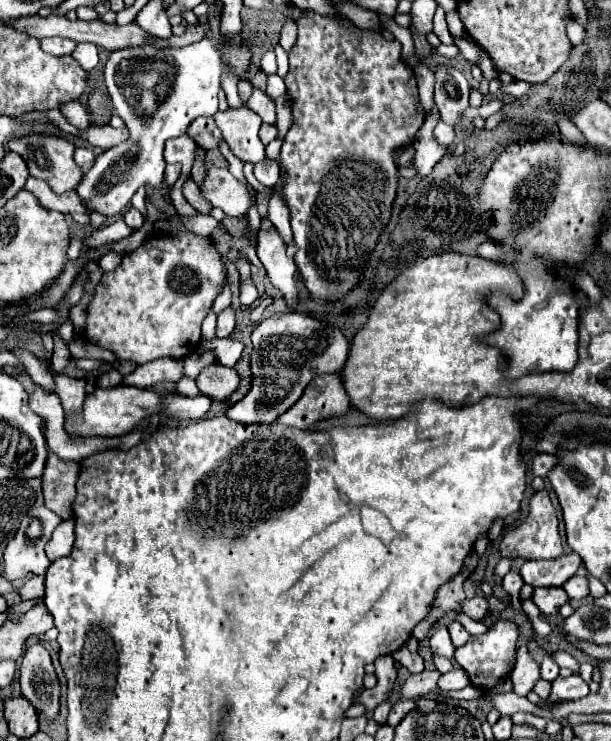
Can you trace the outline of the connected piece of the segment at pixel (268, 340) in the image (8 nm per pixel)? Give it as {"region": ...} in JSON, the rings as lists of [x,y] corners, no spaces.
{"region":[[[288,310],[288,312],[278,312],[266,320],[262,320],[260,324],[256,324],[256,328],[252,330],[252,388],[250,392],[236,404],[232,404],[226,410],[226,416],[234,422],[240,424],[272,424],[280,414],[284,414],[286,410],[290,410],[300,396],[304,394],[306,386],[312,382],[312,378],[320,376],[320,374],[340,374],[346,358],[348,358],[348,342],[342,336],[342,332],[322,320],[316,320],[308,314],[296,312],[296,310]]]}

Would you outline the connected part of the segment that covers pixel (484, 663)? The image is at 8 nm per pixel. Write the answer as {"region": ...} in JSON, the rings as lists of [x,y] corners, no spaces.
{"region":[[[496,620],[482,636],[472,636],[464,646],[456,648],[456,662],[466,670],[474,688],[482,692],[490,692],[496,684],[500,684],[514,668],[516,648],[518,648],[520,630],[510,620]]]}

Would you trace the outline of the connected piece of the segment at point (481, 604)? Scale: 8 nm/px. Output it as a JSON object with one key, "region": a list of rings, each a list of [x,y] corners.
{"region":[[[482,596],[466,598],[466,600],[462,602],[462,612],[468,614],[470,618],[474,618],[474,620],[482,620],[482,616],[486,614],[486,610],[488,610],[488,602],[486,602],[486,598],[482,598]]]}

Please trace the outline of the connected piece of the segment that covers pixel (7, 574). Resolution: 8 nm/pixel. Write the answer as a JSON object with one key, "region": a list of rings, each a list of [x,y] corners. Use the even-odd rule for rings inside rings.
{"region":[[[46,506],[34,508],[20,524],[16,536],[12,538],[12,542],[8,542],[6,550],[4,550],[4,568],[2,568],[2,578],[8,582],[16,582],[24,576],[44,576],[50,560],[44,554],[44,546],[46,542],[52,538],[54,528],[60,524],[60,516],[56,516],[52,510],[48,510]]]}

